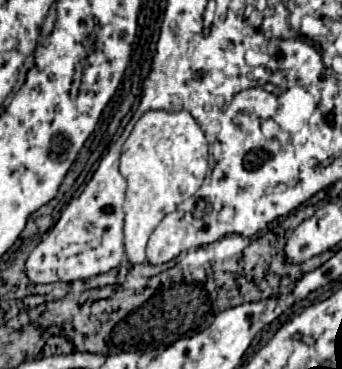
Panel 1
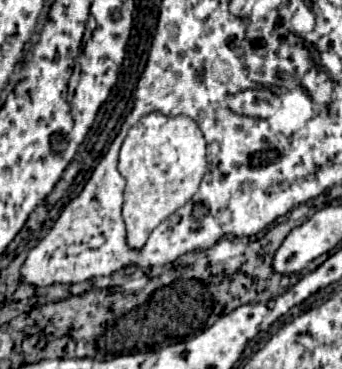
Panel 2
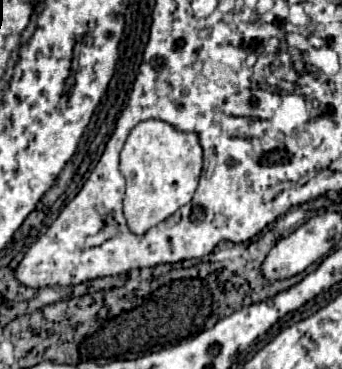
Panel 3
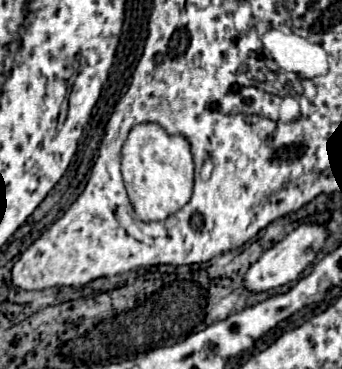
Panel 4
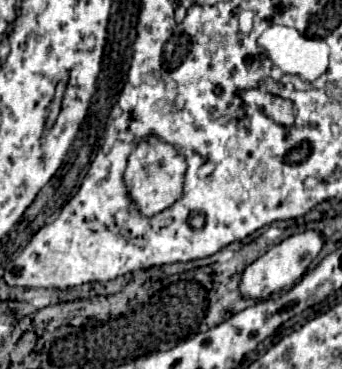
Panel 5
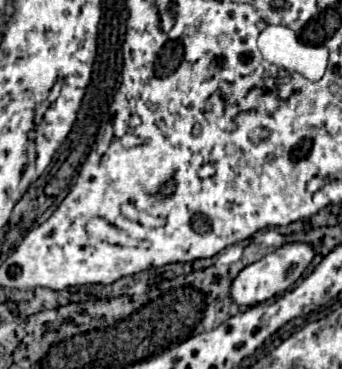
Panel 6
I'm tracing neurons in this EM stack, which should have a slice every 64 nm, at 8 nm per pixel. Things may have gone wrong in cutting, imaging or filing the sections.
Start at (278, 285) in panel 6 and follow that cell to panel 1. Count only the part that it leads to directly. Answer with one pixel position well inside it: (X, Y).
(334, 222)

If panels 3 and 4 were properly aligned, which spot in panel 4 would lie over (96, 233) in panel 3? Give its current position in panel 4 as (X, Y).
(105, 229)

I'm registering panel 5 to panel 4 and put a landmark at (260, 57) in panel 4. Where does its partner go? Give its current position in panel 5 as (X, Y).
(264, 57)

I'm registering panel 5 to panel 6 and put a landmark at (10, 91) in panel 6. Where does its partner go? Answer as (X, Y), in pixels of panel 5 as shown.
(13, 95)

